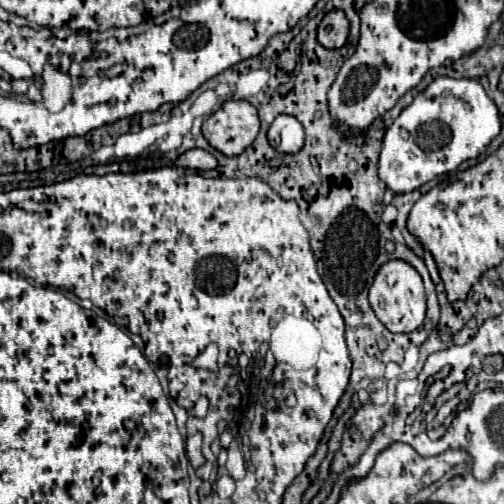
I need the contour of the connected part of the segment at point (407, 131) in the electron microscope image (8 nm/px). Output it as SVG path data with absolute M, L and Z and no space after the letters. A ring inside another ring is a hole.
M436 77L386 129L378 177L394 193L410 193L430 179L454 171L462 161L476 159L500 129L500 111L476 79Z

